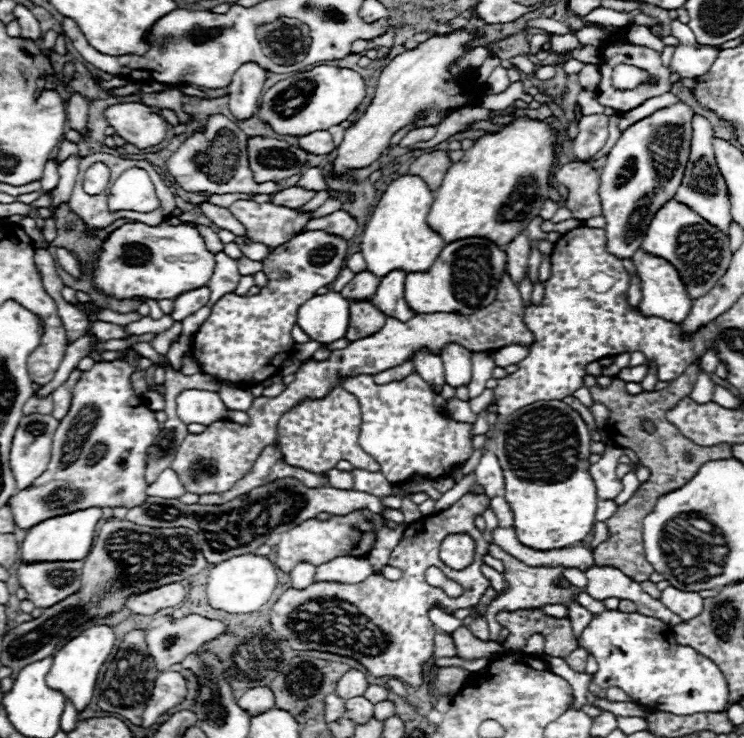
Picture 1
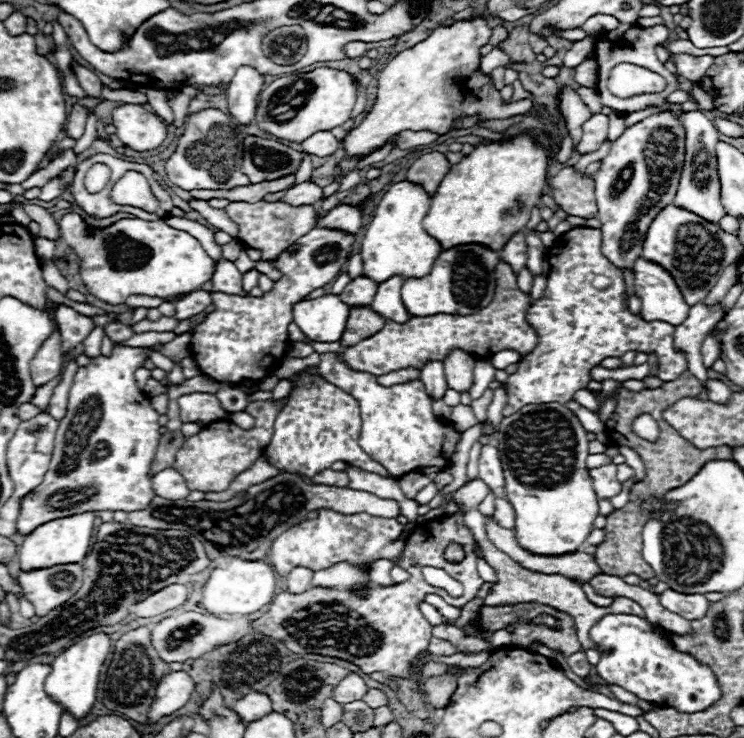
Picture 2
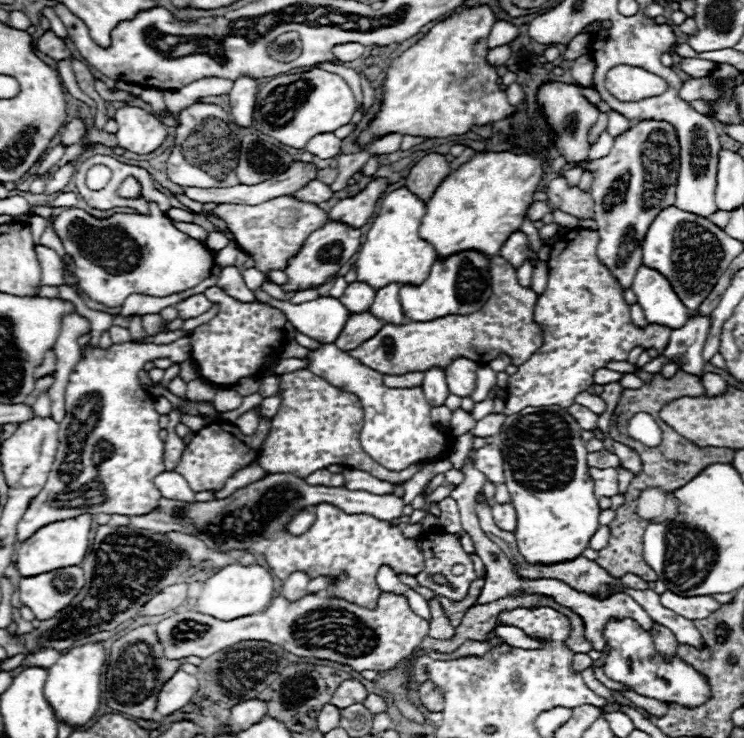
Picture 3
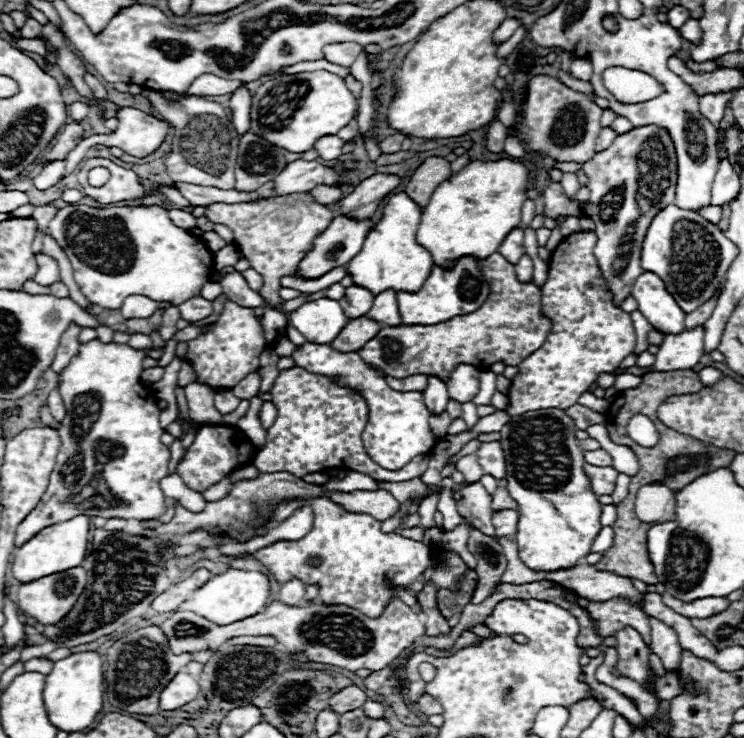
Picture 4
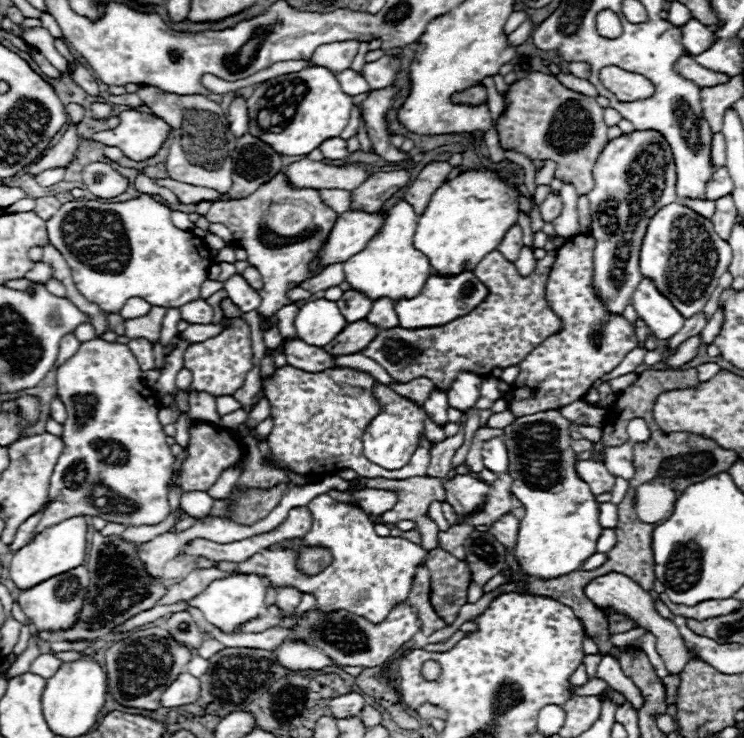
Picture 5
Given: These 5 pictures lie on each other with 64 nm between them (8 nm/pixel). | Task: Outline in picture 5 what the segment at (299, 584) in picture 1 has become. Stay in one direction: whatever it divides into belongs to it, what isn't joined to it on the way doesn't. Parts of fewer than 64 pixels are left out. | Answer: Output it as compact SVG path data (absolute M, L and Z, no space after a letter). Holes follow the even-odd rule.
M284 586L278 590L278 598L276 598L276 604L284 610L284 612L292 612L302 600L302 592L292 588L292 586Z

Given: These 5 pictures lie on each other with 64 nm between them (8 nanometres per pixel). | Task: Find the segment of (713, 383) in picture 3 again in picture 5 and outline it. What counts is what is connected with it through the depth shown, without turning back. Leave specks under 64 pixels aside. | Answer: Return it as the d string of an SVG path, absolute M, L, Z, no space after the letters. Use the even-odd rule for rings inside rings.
M708 362L708 364L700 364L696 370L698 370L698 378L700 378L700 382L708 382L708 380L712 380L712 378L720 372L720 366Z

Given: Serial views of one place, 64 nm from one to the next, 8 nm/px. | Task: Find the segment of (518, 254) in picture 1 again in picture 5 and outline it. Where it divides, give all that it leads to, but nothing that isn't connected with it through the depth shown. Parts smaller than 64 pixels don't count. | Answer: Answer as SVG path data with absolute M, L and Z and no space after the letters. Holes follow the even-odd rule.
M518 224L508 230L508 234L504 236L504 242L500 242L498 250L504 254L504 258L508 258L510 262L516 262L520 250L522 250L522 228Z

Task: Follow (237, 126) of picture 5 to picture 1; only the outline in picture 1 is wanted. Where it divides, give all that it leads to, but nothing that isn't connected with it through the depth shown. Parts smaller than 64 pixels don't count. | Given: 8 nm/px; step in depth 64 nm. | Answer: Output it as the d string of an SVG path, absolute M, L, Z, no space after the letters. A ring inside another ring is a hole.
M246 62L236 70L228 86L230 88L228 98L230 98L230 112L238 120L246 120L258 110L264 82L266 82L266 70L260 68L256 62Z

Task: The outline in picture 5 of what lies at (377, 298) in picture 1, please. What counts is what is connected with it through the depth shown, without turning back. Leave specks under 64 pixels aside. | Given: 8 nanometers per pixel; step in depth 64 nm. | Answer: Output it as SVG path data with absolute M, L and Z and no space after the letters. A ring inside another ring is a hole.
M378 298L366 318L370 324L376 324L380 330L400 326L396 310L394 310L394 302L390 298Z

